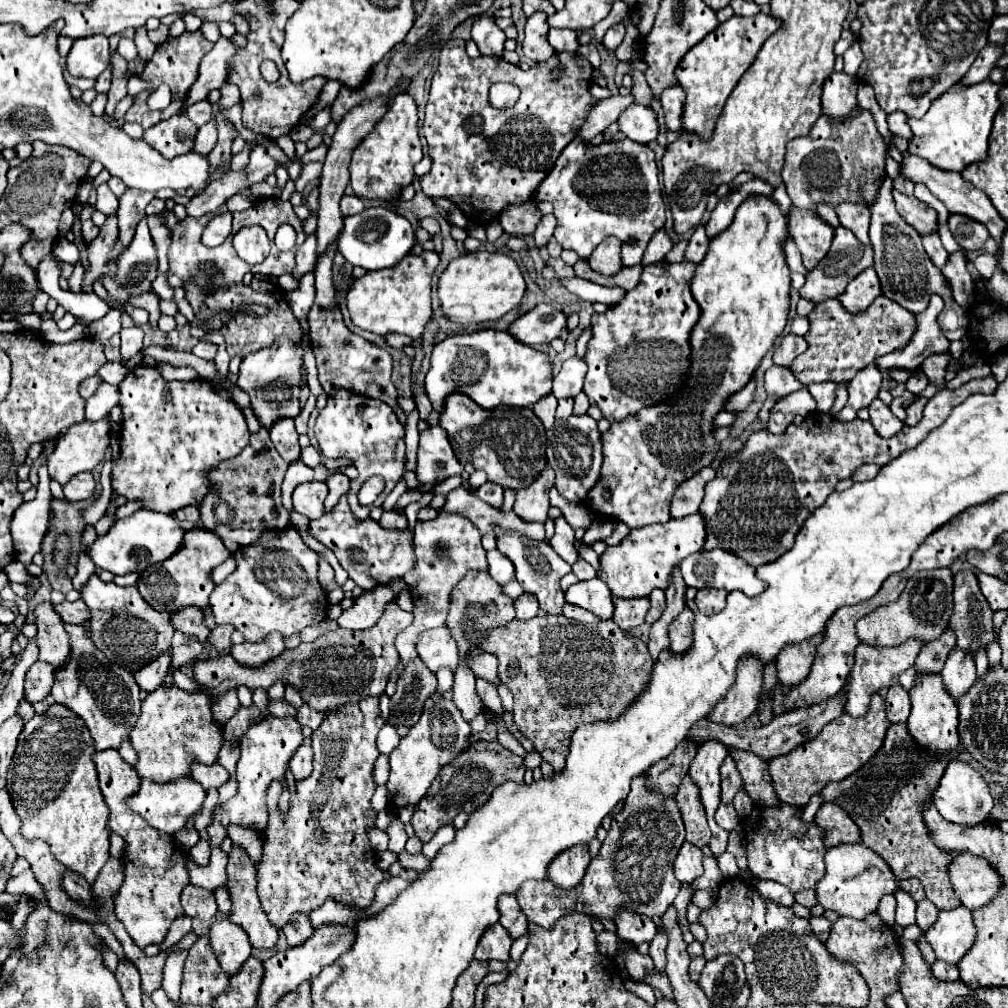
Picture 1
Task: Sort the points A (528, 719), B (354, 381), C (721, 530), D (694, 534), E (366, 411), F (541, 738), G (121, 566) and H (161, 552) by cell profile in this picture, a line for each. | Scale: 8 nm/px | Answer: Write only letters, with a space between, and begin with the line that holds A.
A F
B
C
D
E
G H

